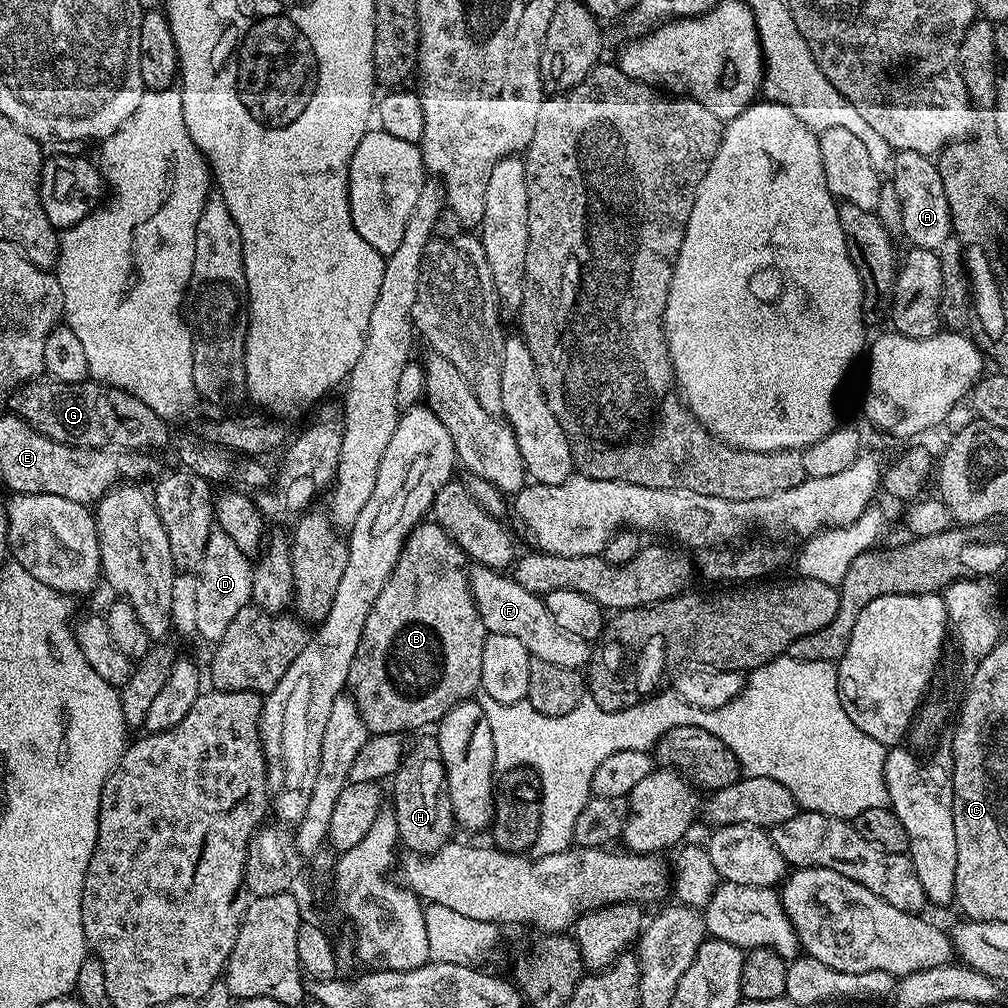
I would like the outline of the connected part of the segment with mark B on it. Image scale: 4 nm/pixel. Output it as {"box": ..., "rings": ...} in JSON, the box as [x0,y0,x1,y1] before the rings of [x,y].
{"box":[347,522,484,734],"rings":[[[421,522],[404,543],[394,570],[388,575],[382,594],[362,626],[362,642],[350,666],[347,691],[362,714],[362,722],[372,734],[399,732],[435,725],[454,706],[477,695],[482,678],[484,619],[476,609],[476,600],[468,586],[464,551],[435,522]]]}

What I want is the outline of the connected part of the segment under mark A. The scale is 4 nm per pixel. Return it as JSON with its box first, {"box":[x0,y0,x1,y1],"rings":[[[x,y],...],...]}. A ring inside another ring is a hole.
{"box":[890,150,953,252],"rings":[[[914,150],[897,151],[890,165],[890,181],[898,190],[899,201],[902,202],[903,239],[914,248],[925,248],[936,252],[946,240],[953,235],[950,202],[946,202],[946,190],[942,186],[942,174],[939,163],[933,157],[923,156]]]}

